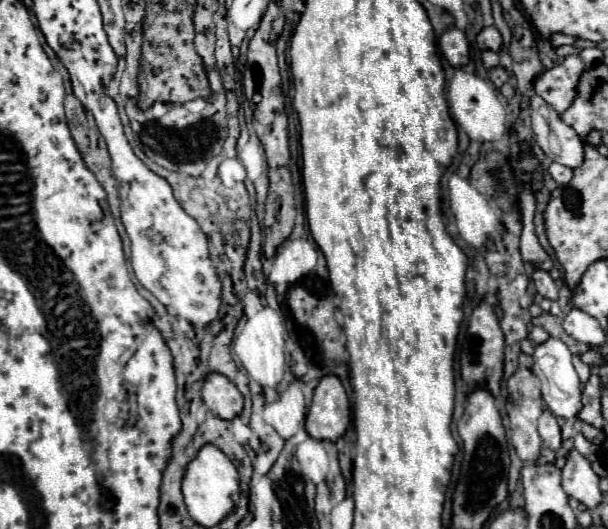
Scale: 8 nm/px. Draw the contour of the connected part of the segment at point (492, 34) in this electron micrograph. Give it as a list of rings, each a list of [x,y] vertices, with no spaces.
[[[487,26],[477,34],[477,44],[481,50],[499,50],[501,48],[501,34],[495,26]]]

